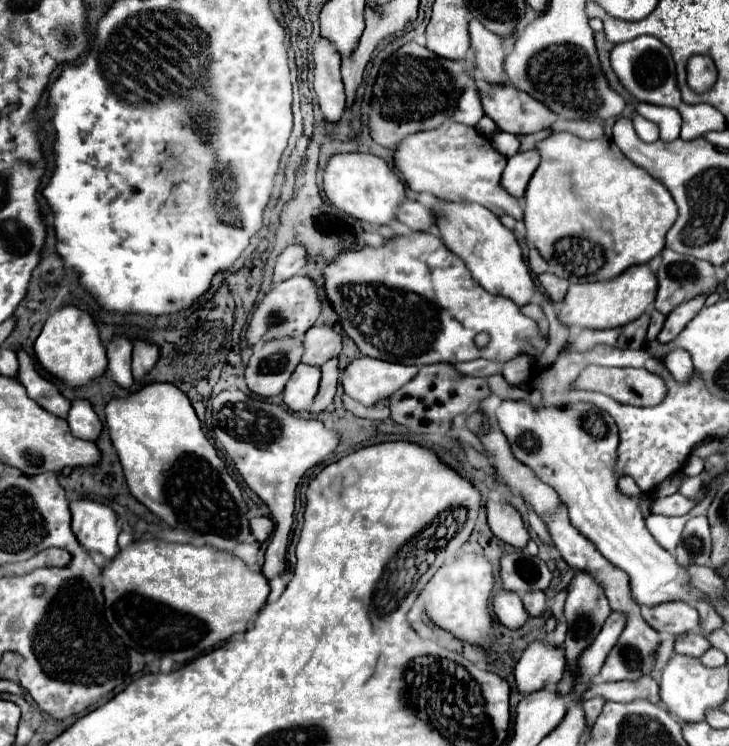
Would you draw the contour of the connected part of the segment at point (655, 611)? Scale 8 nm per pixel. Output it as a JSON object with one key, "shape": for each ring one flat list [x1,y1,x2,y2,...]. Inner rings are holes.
{"shape":[[668,601,656,607,642,607,642,617,658,633,670,633,670,635,696,631,700,625,700,615,696,607,684,601]]}

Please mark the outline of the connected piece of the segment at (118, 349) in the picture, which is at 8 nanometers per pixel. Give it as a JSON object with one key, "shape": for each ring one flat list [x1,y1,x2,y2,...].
{"shape":[[116,335,106,345,106,349,108,349,108,373,120,387,128,389,132,385,132,371,130,371,132,343,126,337]]}

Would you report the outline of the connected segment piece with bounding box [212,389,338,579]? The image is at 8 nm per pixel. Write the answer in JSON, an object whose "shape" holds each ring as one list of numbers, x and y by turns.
{"shape":[[238,389,222,391,214,397,212,425,216,439,232,457,242,479,268,505,276,521,274,537,270,541,270,547,266,551,266,563,262,567,262,573,272,579,286,569,286,547,294,521,292,513,296,487,310,467,324,461,336,449,338,435,326,429,318,419,302,419,282,409,280,405,258,401]]}

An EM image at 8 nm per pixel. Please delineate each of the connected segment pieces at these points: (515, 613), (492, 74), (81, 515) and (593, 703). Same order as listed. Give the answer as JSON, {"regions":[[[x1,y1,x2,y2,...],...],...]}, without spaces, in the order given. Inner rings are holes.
{"regions":[[[506,593,494,597,494,613,498,621,508,629,520,629,528,621,528,613,522,605,522,599,518,593]],[[470,19,468,23,470,33,470,47,474,51,474,61,478,73,484,75,486,81,504,83,504,47,502,39,494,33,490,33,480,21]],[[80,499,70,503,72,511,72,533,78,543,90,551,100,553,108,561,118,555,116,539,120,535,120,527,116,525,116,513,98,501]],[[596,697,596,699,590,699,584,703,584,713,586,713,586,727,590,729,598,717,598,713,602,711,602,705,604,705,604,699,602,697]]]}

